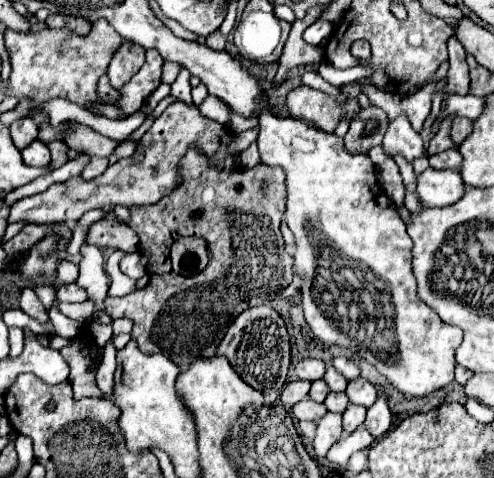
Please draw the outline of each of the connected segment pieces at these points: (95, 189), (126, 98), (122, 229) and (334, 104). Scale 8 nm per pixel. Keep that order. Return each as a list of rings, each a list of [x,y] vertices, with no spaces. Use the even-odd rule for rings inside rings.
[[[172,102],[150,126],[150,130],[140,138],[140,146],[144,150],[144,160],[136,162],[134,156],[122,158],[116,164],[112,164],[104,174],[100,174],[96,180],[80,180],[70,178],[64,184],[52,184],[46,192],[22,198],[10,206],[8,224],[12,222],[26,222],[26,224],[66,224],[72,228],[83,214],[94,208],[110,208],[110,206],[144,206],[144,204],[156,204],[156,200],[162,200],[172,192],[172,188],[180,186],[180,172],[178,164],[182,156],[186,154],[186,148],[198,148],[200,154],[208,156],[208,160],[214,160],[216,164],[230,158],[228,144],[234,140],[234,134],[226,130],[226,126],[220,126],[218,122],[206,118],[200,114],[200,108],[196,104],[184,104],[184,102]]]
[[[148,50],[144,66],[128,84],[124,84],[124,88],[120,88],[118,106],[124,110],[124,114],[134,114],[146,102],[146,98],[160,86],[160,74],[162,56],[156,50]]]
[[[108,210],[104,218],[100,218],[96,224],[90,226],[86,242],[98,248],[122,248],[124,252],[138,250],[136,232],[132,232],[128,224],[118,222],[114,210]]]
[[[352,82],[340,88],[346,94],[346,102],[338,102],[326,92],[314,90],[310,86],[298,86],[286,96],[286,108],[292,118],[302,118],[312,122],[316,128],[324,132],[334,132],[342,118],[352,118],[360,112],[358,94],[362,88]]]

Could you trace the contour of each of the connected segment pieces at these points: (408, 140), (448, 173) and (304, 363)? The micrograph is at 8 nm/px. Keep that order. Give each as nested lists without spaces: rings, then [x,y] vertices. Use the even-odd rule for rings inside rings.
[[[404,116],[396,118],[388,126],[388,132],[384,134],[382,148],[388,158],[394,158],[400,154],[410,164],[418,158],[428,158],[428,152],[426,152],[426,146],[422,142],[420,134],[412,130],[410,122]]]
[[[428,168],[418,176],[418,196],[428,208],[442,208],[456,204],[464,196],[464,182],[458,170]]]
[[[306,358],[306,360],[300,360],[296,364],[296,374],[300,380],[318,380],[324,376],[324,362],[322,360],[314,360],[314,358]]]

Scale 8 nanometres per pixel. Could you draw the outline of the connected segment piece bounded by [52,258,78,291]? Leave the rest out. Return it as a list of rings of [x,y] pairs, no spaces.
[[[60,260],[60,264],[58,264],[58,274],[56,274],[56,282],[52,284],[55,291],[60,288],[60,286],[64,286],[64,284],[68,284],[68,282],[74,282],[78,278],[78,266],[74,264],[74,262],[70,262],[70,260]]]

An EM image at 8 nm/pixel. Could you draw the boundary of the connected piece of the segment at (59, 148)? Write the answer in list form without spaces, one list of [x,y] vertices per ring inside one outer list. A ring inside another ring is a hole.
[[[50,142],[48,144],[48,148],[50,148],[50,152],[52,152],[52,162],[50,162],[50,166],[52,168],[60,168],[66,160],[68,160],[68,144],[66,142]]]

